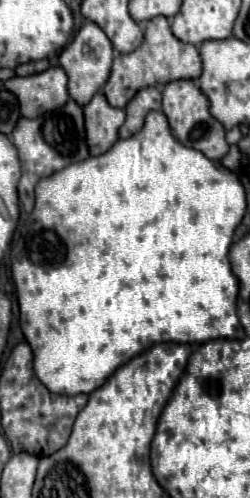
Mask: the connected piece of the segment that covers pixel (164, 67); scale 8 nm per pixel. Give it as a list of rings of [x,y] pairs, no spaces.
[[[156,16],[144,24],[144,42],[138,46],[138,50],[130,54],[118,54],[114,58],[114,66],[110,72],[110,78],[104,86],[104,96],[108,102],[116,108],[124,108],[126,102],[146,86],[164,86],[170,80],[196,80],[202,74],[202,60],[200,52],[192,44],[184,44],[170,32],[170,24],[166,16]]]

